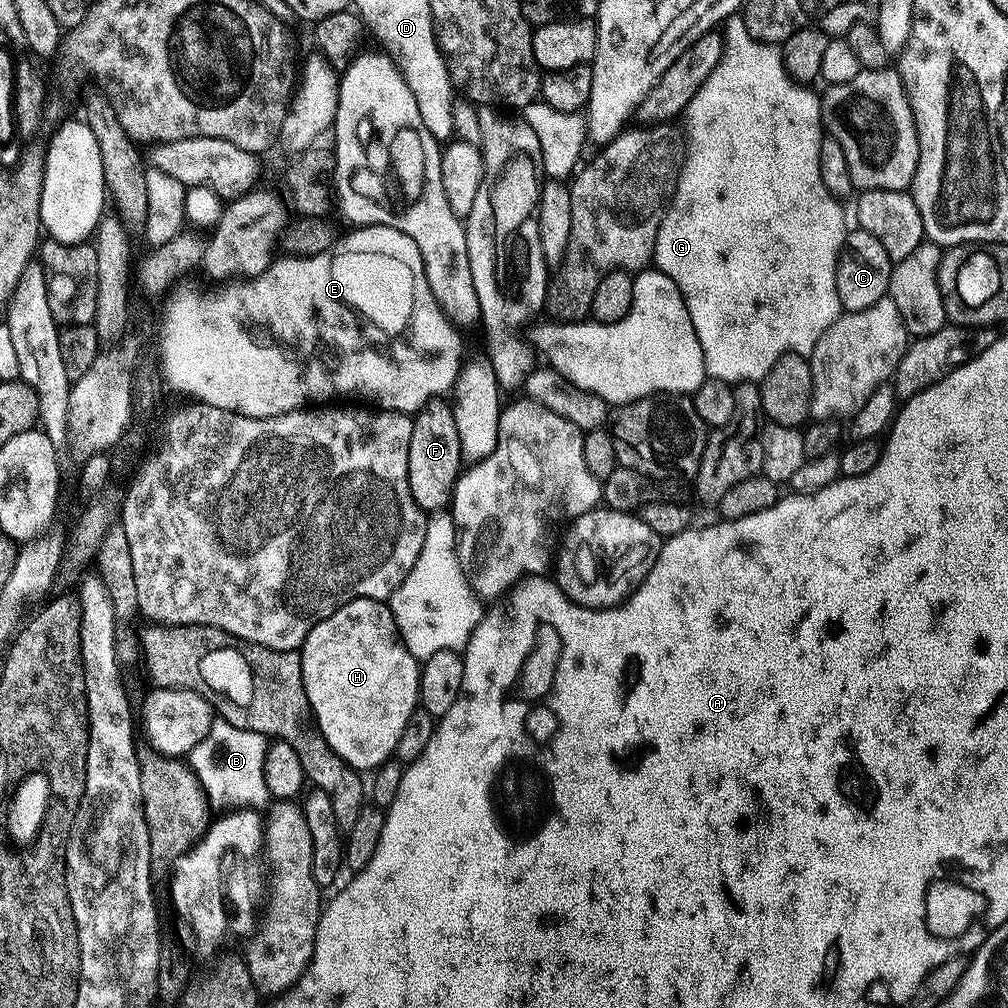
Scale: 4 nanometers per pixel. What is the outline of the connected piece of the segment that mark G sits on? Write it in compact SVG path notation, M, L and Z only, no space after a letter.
M733 14L728 17L722 28L724 49L720 61L702 82L698 94L690 98L682 116L682 132L686 137L684 165L680 168L680 177L676 183L676 193L664 213L654 253L655 267L664 272L678 286L686 302L686 310L690 310L690 322L694 322L694 330L698 334L698 342L704 351L704 370L713 380L725 380L733 386L741 382L763 382L766 374L787 352L797 352L800 356L811 357L814 346L818 346L818 338L830 330L830 326L840 315L842 309L836 285L836 265L840 262L840 253L844 247L844 212L841 201L826 190L822 182L822 170L818 162L820 142L822 139L822 121L820 119L820 96L812 93L811 87L796 83L784 69L784 53L777 45L764 44L748 35L744 29L744 17Z

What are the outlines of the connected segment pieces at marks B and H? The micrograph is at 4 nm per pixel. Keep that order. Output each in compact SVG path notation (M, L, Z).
M222 718L213 721L207 738L192 749L196 760L189 764L191 768L200 768L196 776L213 811L262 808L269 803L264 774L267 745L268 738L258 731L232 726Z
M354 598L346 602L330 618L322 618L306 634L299 649L302 662L302 682L306 698L312 707L316 727L326 738L326 742L349 766L357 770L376 770L380 765L393 759L398 738L410 714L418 710L420 703L421 661L415 660L400 641L400 631L396 628L394 614L387 603L374 598Z

